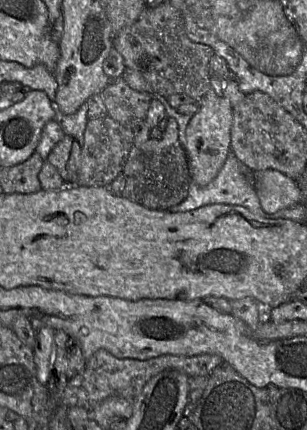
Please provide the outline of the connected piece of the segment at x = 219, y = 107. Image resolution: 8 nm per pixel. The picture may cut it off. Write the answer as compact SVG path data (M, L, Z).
M212 88L201 98L198 111L191 117L186 128L185 153L189 162L192 181L199 186L208 185L224 166L231 153L231 127L233 106Z

